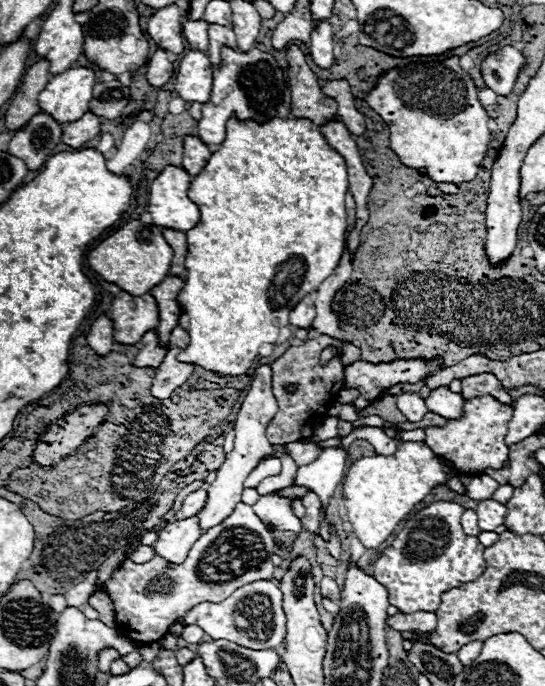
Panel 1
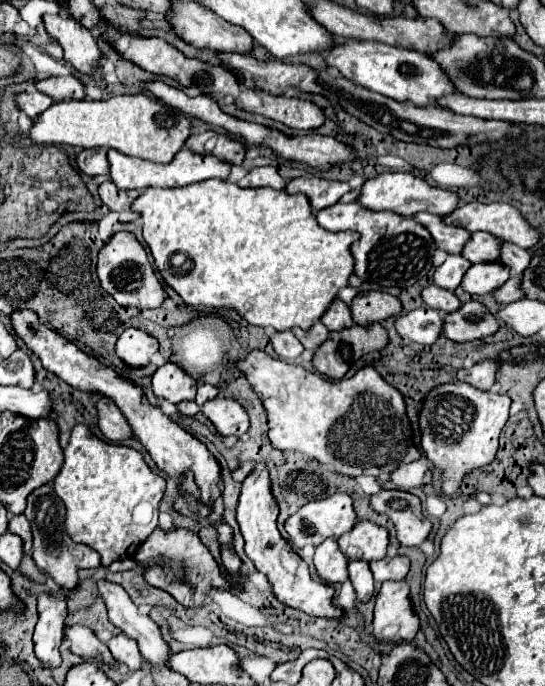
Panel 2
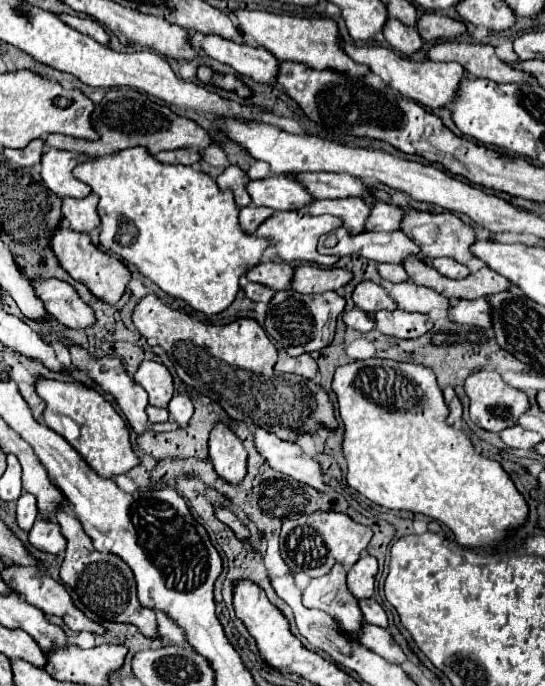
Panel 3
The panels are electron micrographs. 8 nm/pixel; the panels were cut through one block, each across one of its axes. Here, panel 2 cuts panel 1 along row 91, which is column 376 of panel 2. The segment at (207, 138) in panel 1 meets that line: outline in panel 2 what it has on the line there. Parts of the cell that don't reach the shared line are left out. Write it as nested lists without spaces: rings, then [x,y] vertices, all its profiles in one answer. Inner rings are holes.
[[[338,202],[330,208],[316,212],[316,222],[330,232],[354,230],[360,234],[360,240],[350,246],[350,254],[354,258],[354,274],[364,282],[380,284],[384,288],[408,288],[424,278],[432,268],[432,252],[436,250],[434,240],[430,238],[428,230],[412,218],[402,218],[390,212],[372,212],[358,206],[356,202]]]

